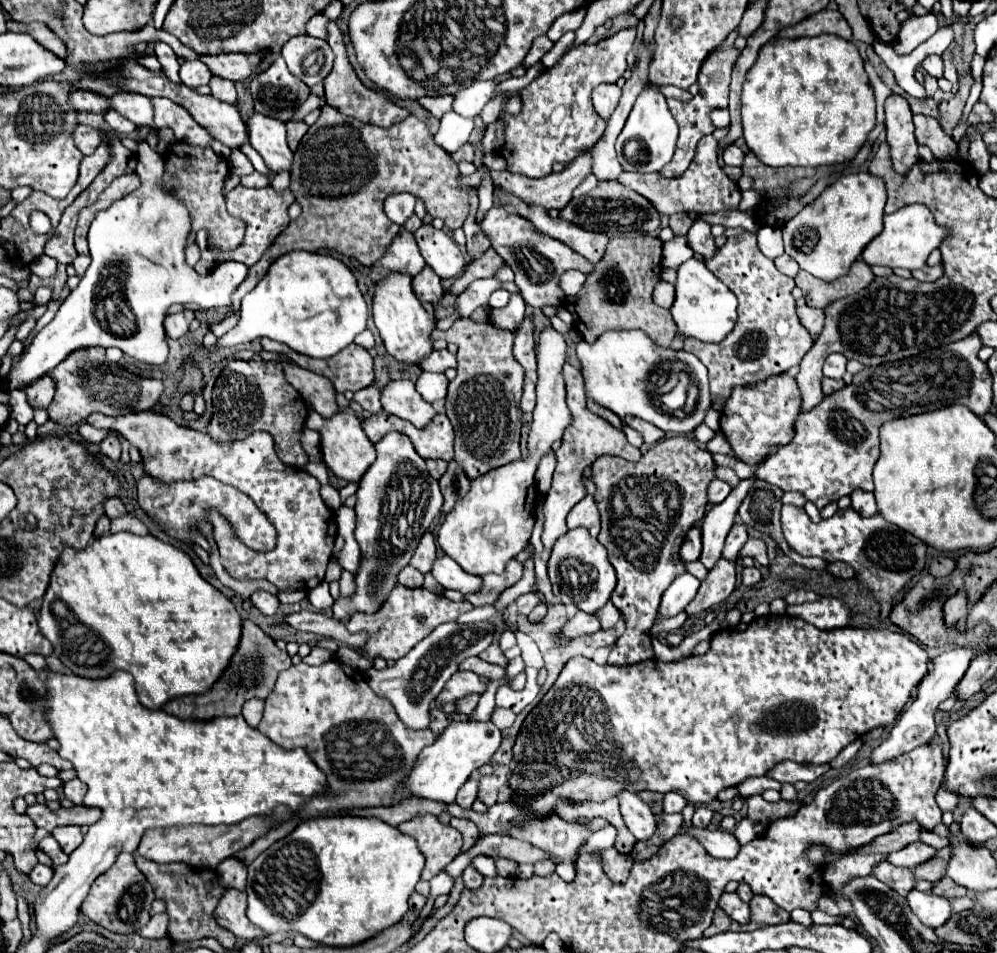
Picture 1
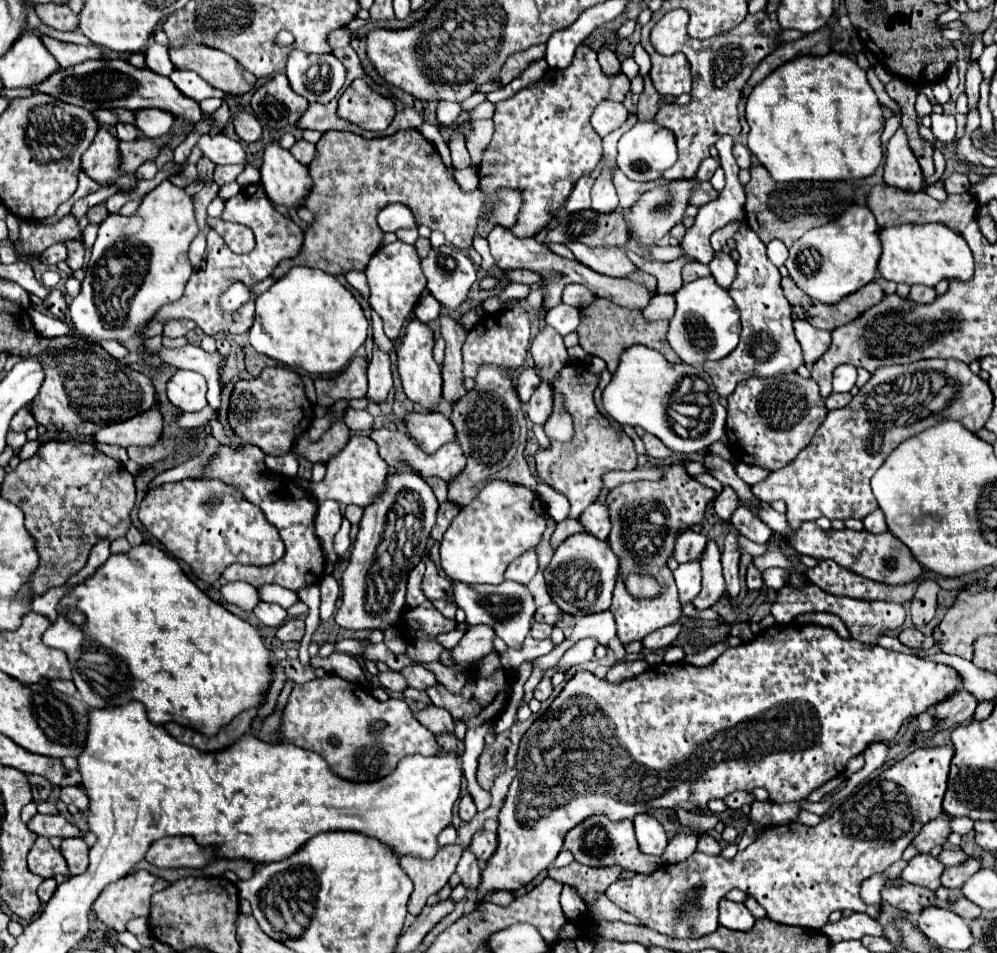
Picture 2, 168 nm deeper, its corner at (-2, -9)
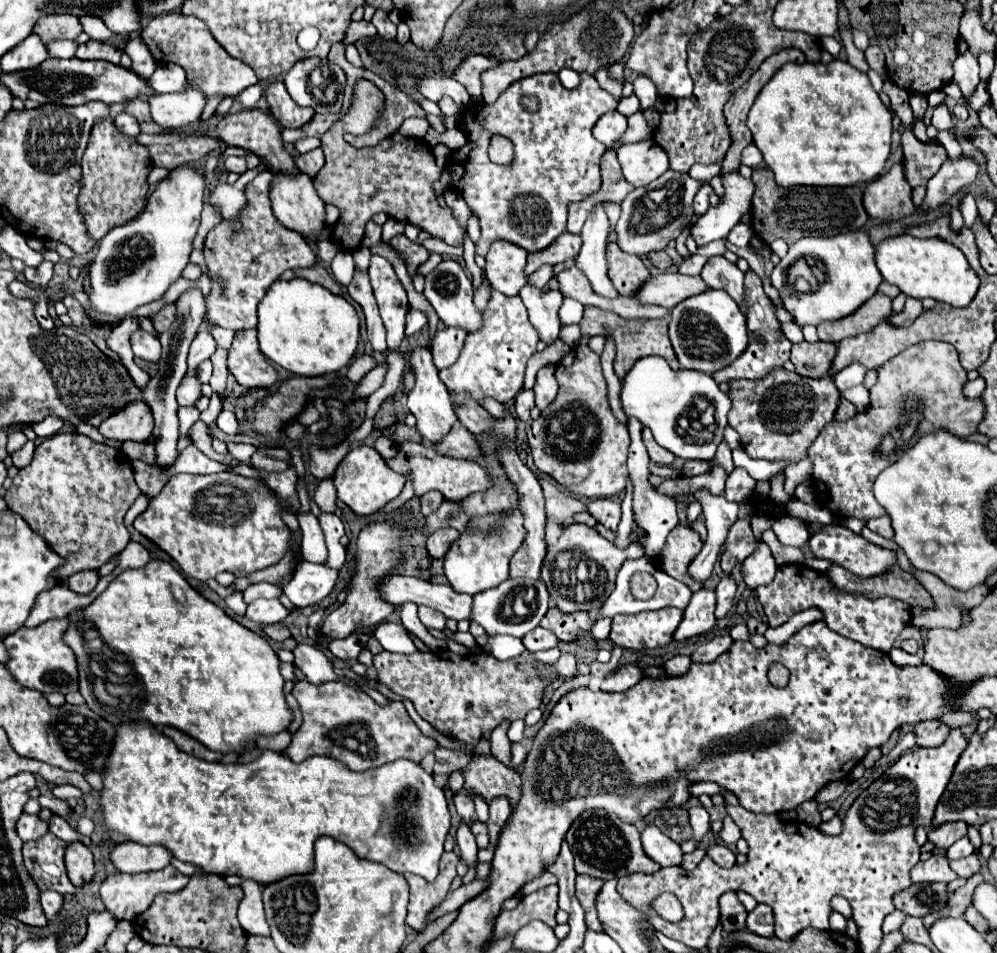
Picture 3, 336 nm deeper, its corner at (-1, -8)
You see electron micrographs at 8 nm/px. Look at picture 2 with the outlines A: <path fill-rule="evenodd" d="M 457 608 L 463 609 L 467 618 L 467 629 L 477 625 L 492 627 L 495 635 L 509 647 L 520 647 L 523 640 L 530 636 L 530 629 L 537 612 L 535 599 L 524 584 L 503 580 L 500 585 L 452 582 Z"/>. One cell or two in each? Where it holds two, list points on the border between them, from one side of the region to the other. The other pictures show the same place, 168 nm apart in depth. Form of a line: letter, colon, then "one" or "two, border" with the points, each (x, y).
A: one

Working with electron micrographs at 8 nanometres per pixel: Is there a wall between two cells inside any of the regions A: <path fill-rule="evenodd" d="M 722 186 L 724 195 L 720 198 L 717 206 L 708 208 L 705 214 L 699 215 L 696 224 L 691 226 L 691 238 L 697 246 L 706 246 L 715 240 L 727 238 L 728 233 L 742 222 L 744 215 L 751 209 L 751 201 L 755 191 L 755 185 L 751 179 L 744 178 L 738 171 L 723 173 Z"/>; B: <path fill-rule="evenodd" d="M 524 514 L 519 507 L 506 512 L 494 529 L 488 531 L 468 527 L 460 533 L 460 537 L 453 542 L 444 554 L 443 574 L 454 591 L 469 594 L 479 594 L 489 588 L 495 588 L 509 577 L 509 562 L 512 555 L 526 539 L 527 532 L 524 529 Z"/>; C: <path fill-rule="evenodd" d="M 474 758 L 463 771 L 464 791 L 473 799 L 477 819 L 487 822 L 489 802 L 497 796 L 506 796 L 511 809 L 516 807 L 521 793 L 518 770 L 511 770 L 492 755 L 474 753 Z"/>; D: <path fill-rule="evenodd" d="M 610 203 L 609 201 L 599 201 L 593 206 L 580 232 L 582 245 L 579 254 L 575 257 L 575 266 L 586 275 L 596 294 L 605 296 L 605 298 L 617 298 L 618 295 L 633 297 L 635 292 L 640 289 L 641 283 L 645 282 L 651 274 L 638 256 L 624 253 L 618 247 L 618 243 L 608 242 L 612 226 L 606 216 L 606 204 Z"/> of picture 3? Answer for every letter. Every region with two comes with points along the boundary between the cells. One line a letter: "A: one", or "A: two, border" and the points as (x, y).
A: one
B: one
C: two, border (464, 790), (470, 788), (488, 803)
D: two, border (608, 242), (604, 249), (607, 276), (619, 294)

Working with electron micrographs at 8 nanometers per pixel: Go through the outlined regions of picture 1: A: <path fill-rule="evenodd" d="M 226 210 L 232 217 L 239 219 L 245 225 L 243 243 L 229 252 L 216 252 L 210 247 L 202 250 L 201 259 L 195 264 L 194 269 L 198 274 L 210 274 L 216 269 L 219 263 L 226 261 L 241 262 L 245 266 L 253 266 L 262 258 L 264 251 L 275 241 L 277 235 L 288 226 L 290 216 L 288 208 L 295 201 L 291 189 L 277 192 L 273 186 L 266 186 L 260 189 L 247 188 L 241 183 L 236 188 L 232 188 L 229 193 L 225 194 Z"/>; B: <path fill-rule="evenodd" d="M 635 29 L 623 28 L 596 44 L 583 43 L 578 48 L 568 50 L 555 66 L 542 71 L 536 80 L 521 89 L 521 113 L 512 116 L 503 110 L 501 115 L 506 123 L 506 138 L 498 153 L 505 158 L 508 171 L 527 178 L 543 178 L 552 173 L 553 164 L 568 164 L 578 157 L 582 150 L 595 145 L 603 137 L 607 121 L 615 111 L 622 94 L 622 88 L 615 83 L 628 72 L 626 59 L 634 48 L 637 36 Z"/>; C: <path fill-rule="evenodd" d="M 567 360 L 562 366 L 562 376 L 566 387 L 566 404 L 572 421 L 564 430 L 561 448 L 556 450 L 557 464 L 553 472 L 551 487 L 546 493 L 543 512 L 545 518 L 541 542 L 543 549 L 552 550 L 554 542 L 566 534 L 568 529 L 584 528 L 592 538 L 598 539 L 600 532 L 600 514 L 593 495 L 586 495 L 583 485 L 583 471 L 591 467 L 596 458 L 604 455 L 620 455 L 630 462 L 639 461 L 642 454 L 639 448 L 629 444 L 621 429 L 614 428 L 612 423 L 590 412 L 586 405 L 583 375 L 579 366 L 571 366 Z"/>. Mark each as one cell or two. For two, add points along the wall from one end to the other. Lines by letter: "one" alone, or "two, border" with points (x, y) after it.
A: one
B: two, border (614, 83), (599, 83), (591, 91), (592, 106), (595, 112), (606, 121)
C: two, border (585, 494), (566, 514), (565, 525), (567, 529)

